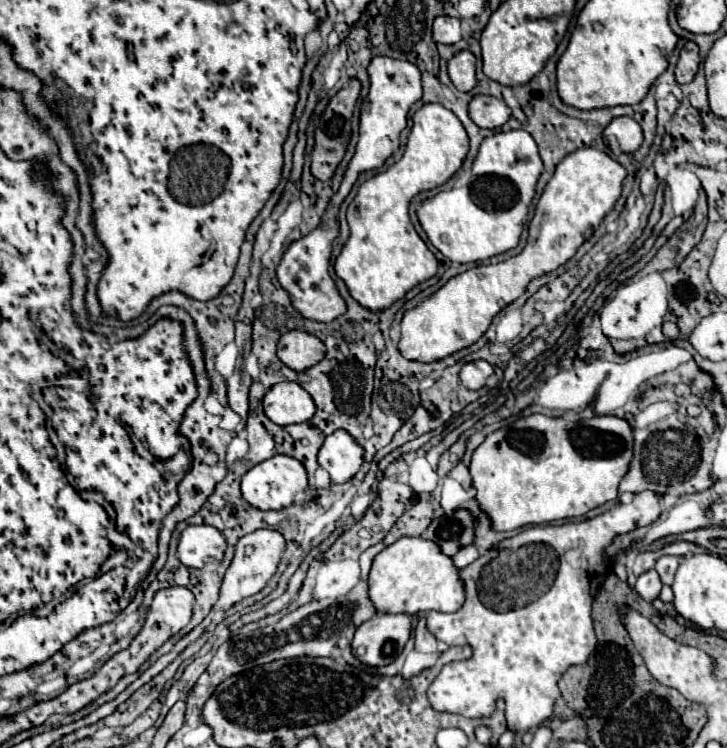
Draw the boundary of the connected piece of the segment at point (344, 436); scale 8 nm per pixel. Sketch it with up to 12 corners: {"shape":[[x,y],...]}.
{"shape":[[346,430],[324,440],[318,464],[332,484],[360,470],[362,448]]}

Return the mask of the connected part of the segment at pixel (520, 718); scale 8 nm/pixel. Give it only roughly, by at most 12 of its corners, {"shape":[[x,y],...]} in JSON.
{"shape":[[660,494],[532,526],[460,570],[466,602],[428,630],[474,656],[434,710],[512,732],[552,716],[598,641],[592,600],[616,534]]}

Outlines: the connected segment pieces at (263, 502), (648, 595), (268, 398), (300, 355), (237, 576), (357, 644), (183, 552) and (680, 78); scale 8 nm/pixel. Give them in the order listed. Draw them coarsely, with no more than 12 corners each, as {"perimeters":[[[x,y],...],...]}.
{"perimeters":[[[272,456],[242,476],[244,500],[282,510],[308,486],[304,466]],[[656,570],[640,574],[634,588],[644,600],[656,600],[662,588]],[[296,382],[266,392],[266,416],[280,426],[306,422],[316,412]],[[290,330],[278,340],[278,358],[296,372],[324,358],[324,344]],[[276,530],[236,544],[214,608],[228,610],[274,576],[284,546]],[[376,612],[356,630],[352,652],[386,666],[404,650],[412,618]],[[186,526],[178,560],[190,568],[220,562],[224,536],[212,526]],[[686,42],[676,66],[676,82],[694,80],[700,66],[698,46]]]}

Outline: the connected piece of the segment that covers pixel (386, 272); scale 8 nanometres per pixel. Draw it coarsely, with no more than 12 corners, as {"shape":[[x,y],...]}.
{"shape":[[424,104],[402,158],[348,206],[334,264],[374,312],[436,274],[410,224],[418,192],[468,154],[462,122]]}

